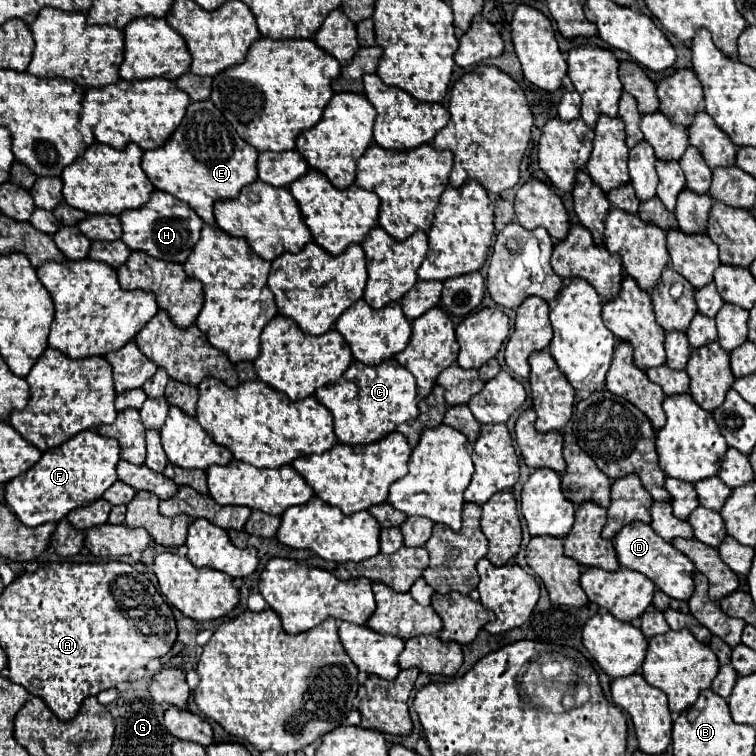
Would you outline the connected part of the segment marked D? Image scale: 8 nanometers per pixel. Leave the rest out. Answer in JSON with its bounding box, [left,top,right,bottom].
[613,521,693,599]

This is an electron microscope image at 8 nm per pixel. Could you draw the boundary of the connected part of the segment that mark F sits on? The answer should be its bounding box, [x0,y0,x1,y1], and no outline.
[5,431,119,527]

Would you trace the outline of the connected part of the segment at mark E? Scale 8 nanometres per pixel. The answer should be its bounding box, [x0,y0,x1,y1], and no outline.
[141,101,257,225]

